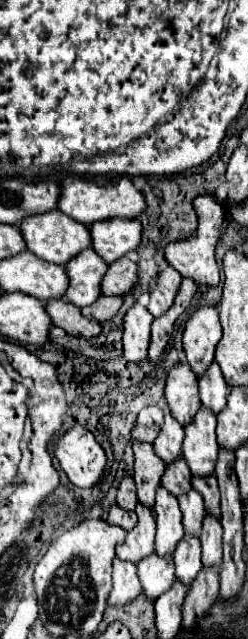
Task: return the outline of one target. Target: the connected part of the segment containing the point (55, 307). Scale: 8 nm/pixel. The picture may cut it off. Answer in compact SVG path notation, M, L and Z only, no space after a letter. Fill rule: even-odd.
M65 298L49 300L45 306L51 322L59 328L63 328L71 336L83 336L83 338L93 338L101 332L101 324L97 320L85 318L81 310L73 304L69 304Z

